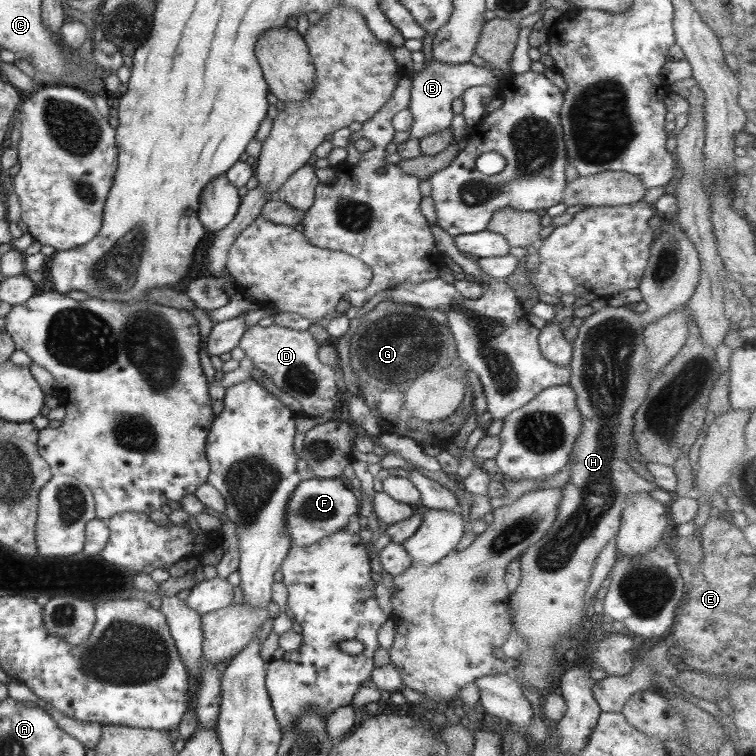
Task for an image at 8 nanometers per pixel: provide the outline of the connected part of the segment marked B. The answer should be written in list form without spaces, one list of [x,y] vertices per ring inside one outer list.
[[[428,52],[426,55],[424,67],[411,76],[410,100],[407,108],[412,116],[409,136],[417,140],[429,134],[441,132],[450,126],[449,122],[454,115],[451,112],[451,102],[453,99],[460,98],[465,89],[488,83],[495,88],[499,81],[493,77],[487,67],[475,66],[470,62],[457,65],[435,62],[429,57]]]

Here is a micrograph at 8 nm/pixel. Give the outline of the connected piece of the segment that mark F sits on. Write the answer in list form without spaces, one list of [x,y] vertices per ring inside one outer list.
[[[313,477],[299,481],[283,510],[283,525],[287,527],[291,546],[309,546],[345,528],[349,516],[358,512],[357,503],[355,494],[339,479]]]

